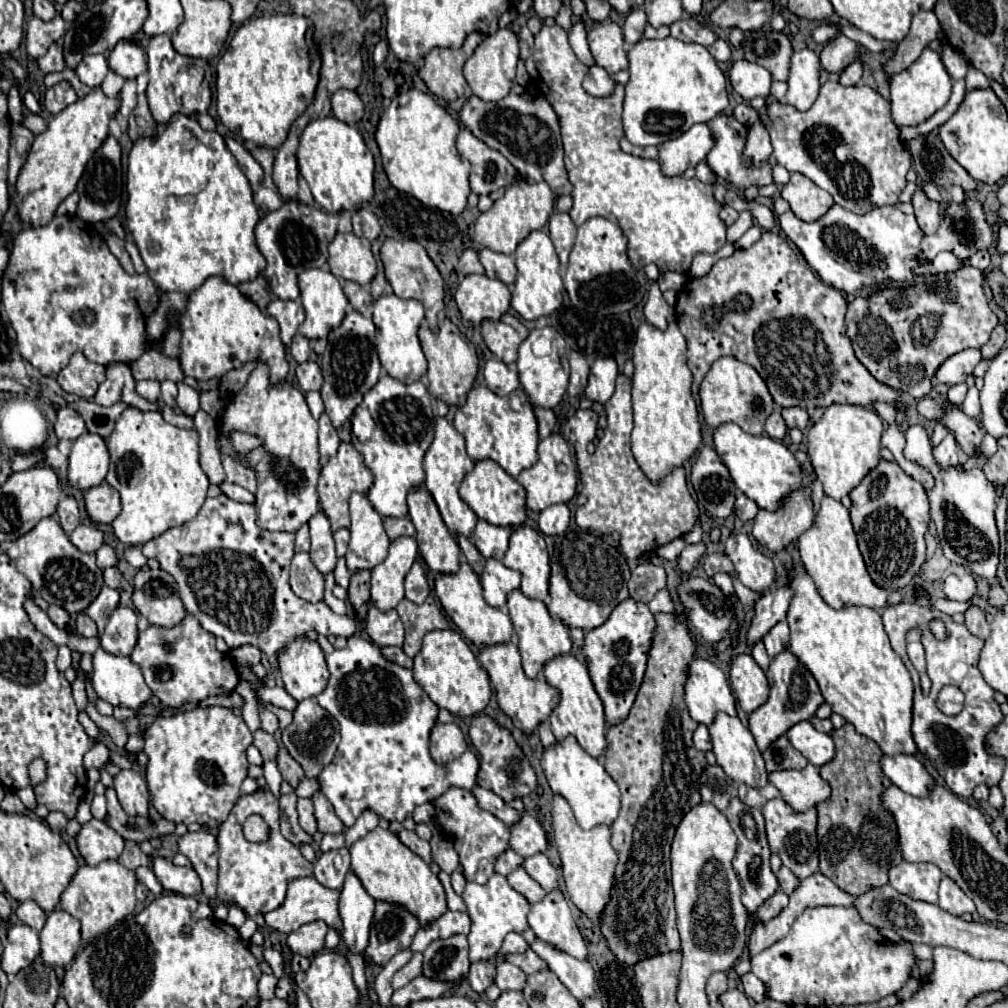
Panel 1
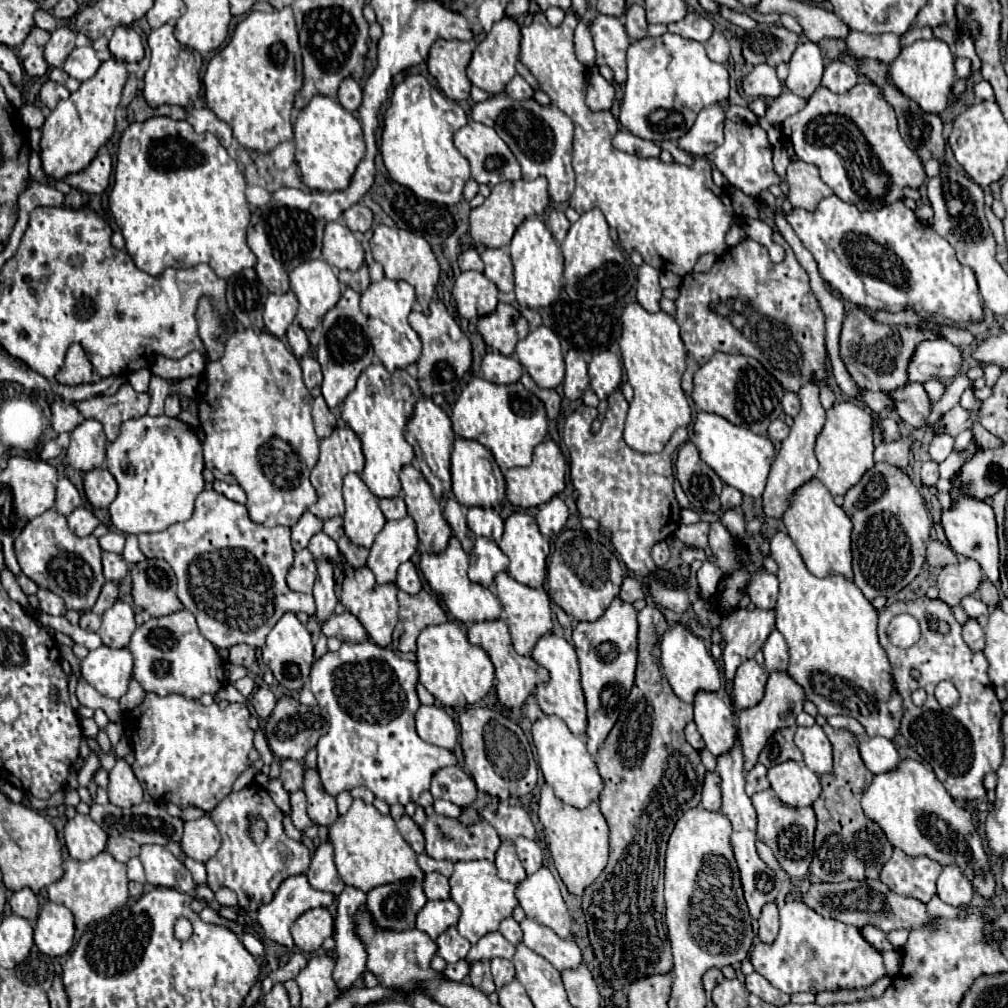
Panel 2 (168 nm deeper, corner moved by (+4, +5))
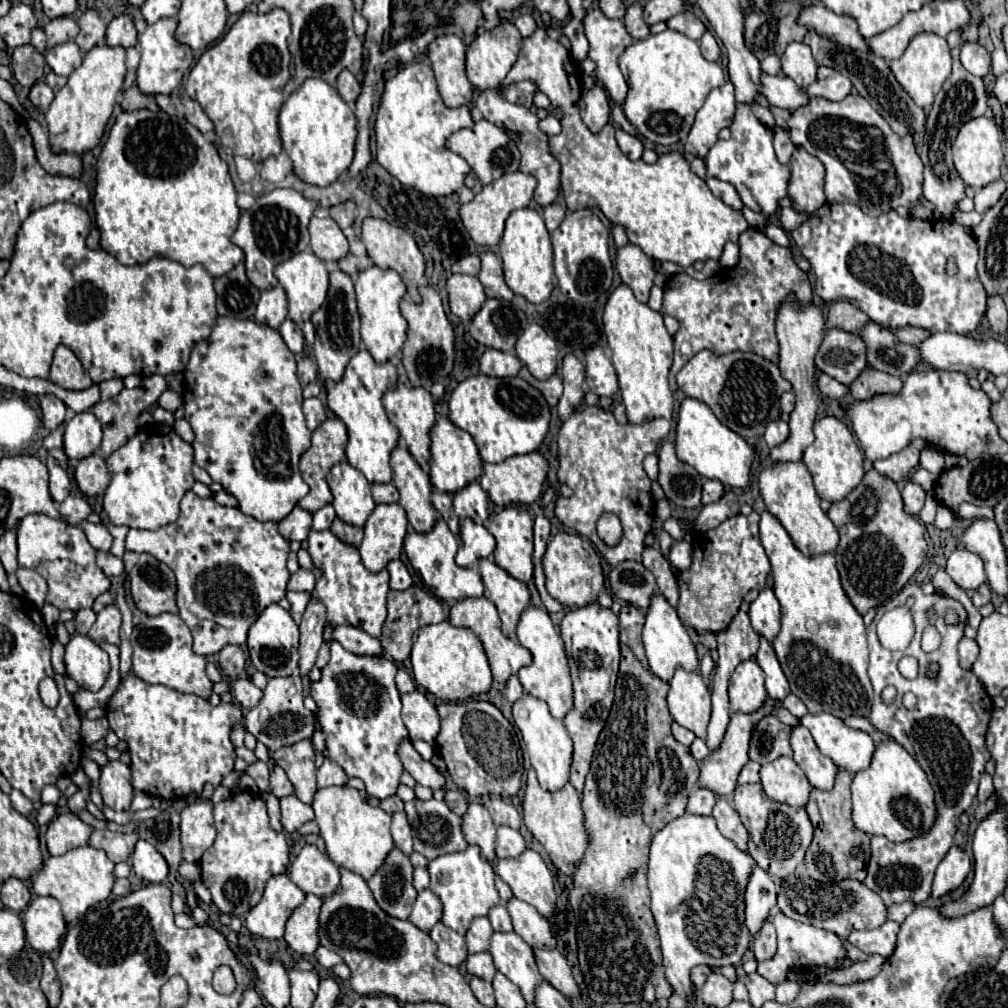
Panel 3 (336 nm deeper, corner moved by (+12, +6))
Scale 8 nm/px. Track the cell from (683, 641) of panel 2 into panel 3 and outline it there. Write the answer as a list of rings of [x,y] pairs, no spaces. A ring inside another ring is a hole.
[[[661,594],[651,596],[651,604],[645,614],[645,626],[643,626],[643,646],[645,646],[645,656],[651,672],[665,682],[669,682],[669,676],[673,676],[677,666],[685,670],[697,670],[697,664],[699,664],[697,650],[687,634],[687,628],[679,620],[677,610]]]

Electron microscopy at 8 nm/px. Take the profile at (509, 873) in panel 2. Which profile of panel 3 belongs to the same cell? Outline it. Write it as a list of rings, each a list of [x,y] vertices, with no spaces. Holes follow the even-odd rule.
[[[469,802],[465,814],[461,816],[463,836],[469,844],[477,844],[483,850],[483,856],[493,862],[495,858],[495,824],[487,808],[479,802]]]

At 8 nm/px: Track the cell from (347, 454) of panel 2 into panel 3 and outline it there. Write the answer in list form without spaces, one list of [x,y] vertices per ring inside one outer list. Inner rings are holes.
[[[327,418],[317,430],[313,430],[311,446],[301,454],[301,464],[299,464],[301,476],[309,484],[309,494],[303,500],[299,500],[299,506],[305,508],[307,512],[313,514],[319,508],[323,508],[325,504],[333,502],[333,496],[331,496],[331,490],[327,486],[325,476],[333,464],[345,460],[345,446],[347,446],[347,428],[339,418]]]

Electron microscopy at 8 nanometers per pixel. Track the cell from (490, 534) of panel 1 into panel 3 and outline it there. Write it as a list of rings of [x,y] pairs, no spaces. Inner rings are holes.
[[[469,482],[465,488],[453,494],[453,506],[461,520],[471,518],[485,524],[489,518],[489,496],[479,482]]]

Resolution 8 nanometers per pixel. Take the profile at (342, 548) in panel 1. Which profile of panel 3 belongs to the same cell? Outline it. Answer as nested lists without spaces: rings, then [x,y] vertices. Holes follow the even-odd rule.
[[[331,504],[323,506],[321,510],[317,510],[317,512],[313,514],[313,530],[329,530],[333,518],[335,518],[333,506],[331,506]]]

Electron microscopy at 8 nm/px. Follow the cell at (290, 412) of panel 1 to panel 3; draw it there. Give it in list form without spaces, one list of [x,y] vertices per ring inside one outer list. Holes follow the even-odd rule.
[[[217,316],[217,322],[213,324],[209,338],[197,342],[191,350],[191,358],[185,366],[183,400],[185,400],[185,420],[191,424],[191,428],[195,432],[195,440],[191,444],[195,450],[195,464],[201,466],[203,470],[207,470],[209,476],[213,478],[213,482],[219,482],[227,494],[237,498],[243,514],[253,516],[259,522],[283,520],[295,508],[295,504],[309,492],[309,486],[303,482],[303,478],[299,474],[299,458],[305,452],[305,448],[309,448],[309,444],[311,444],[311,430],[307,428],[305,416],[301,412],[303,396],[301,396],[301,384],[297,380],[297,362],[295,362],[293,352],[289,352],[289,348],[285,348],[285,340],[281,340],[281,334],[277,330],[273,330],[265,324],[257,324],[253,320],[237,320],[237,318],[229,318],[229,316]]]

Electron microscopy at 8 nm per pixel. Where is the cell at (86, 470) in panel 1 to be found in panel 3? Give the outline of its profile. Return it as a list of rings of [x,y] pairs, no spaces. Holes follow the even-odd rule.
[[[93,412],[75,414],[65,428],[63,448],[69,458],[81,460],[91,456],[101,444],[101,424]]]

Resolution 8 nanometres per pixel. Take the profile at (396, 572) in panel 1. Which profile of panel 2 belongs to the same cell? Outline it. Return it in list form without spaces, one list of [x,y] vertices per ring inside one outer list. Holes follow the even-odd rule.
[[[411,517],[387,521],[367,559],[367,567],[373,571],[377,583],[395,583],[399,565],[411,559],[411,555],[417,551],[417,545],[419,539],[415,533],[415,521]]]

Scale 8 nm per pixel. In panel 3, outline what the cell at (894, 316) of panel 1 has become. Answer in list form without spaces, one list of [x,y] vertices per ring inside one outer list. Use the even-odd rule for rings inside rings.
[[[829,330],[815,354],[815,368],[841,384],[851,384],[865,368],[865,344],[857,334]]]

